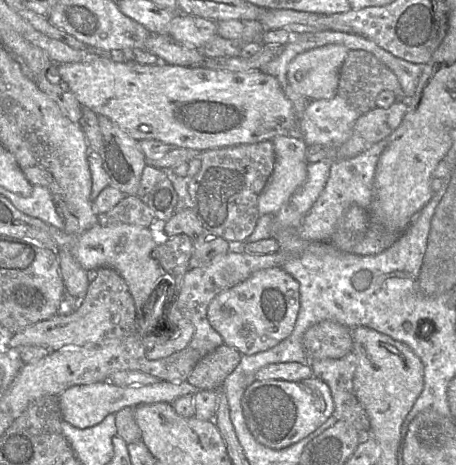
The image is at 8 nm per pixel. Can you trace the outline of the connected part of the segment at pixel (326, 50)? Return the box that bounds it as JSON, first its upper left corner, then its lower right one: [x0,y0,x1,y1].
[287,44,349,100]

